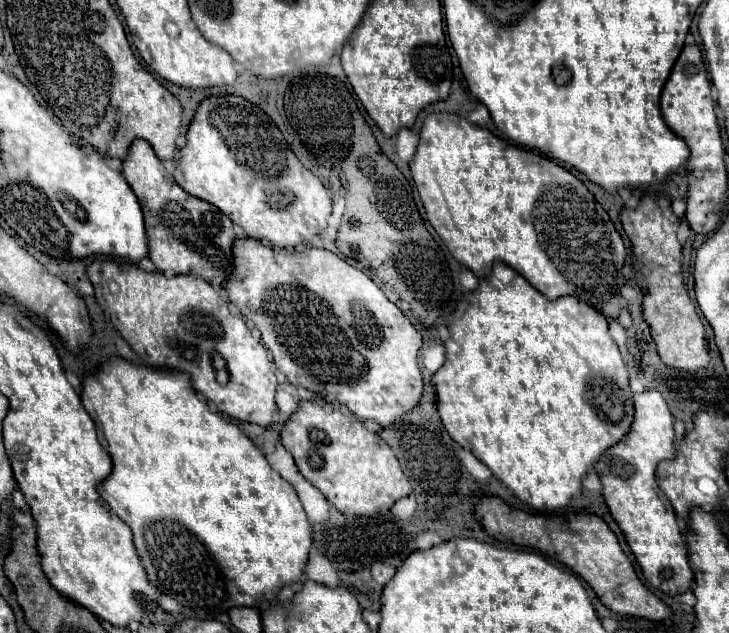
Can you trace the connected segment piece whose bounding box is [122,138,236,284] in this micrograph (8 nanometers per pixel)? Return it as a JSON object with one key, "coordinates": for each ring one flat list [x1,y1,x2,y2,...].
{"coordinates":[[134,140,122,160,122,174,142,206,148,256,156,270,164,274,192,274,216,284,224,282,232,270,232,242,236,238,232,220,206,200,184,192,146,140]]}

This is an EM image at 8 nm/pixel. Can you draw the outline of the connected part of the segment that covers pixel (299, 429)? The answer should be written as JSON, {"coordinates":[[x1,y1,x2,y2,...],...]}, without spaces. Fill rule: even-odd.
{"coordinates":[[312,396,310,400,300,402,298,412,294,412,284,424,280,440,282,446,294,456,302,476,310,480,326,496,326,500,346,516,374,516,380,508,390,508,396,500,412,492,412,486,388,444,378,434,370,432,358,418,344,416,336,404,326,402,320,396]]}

